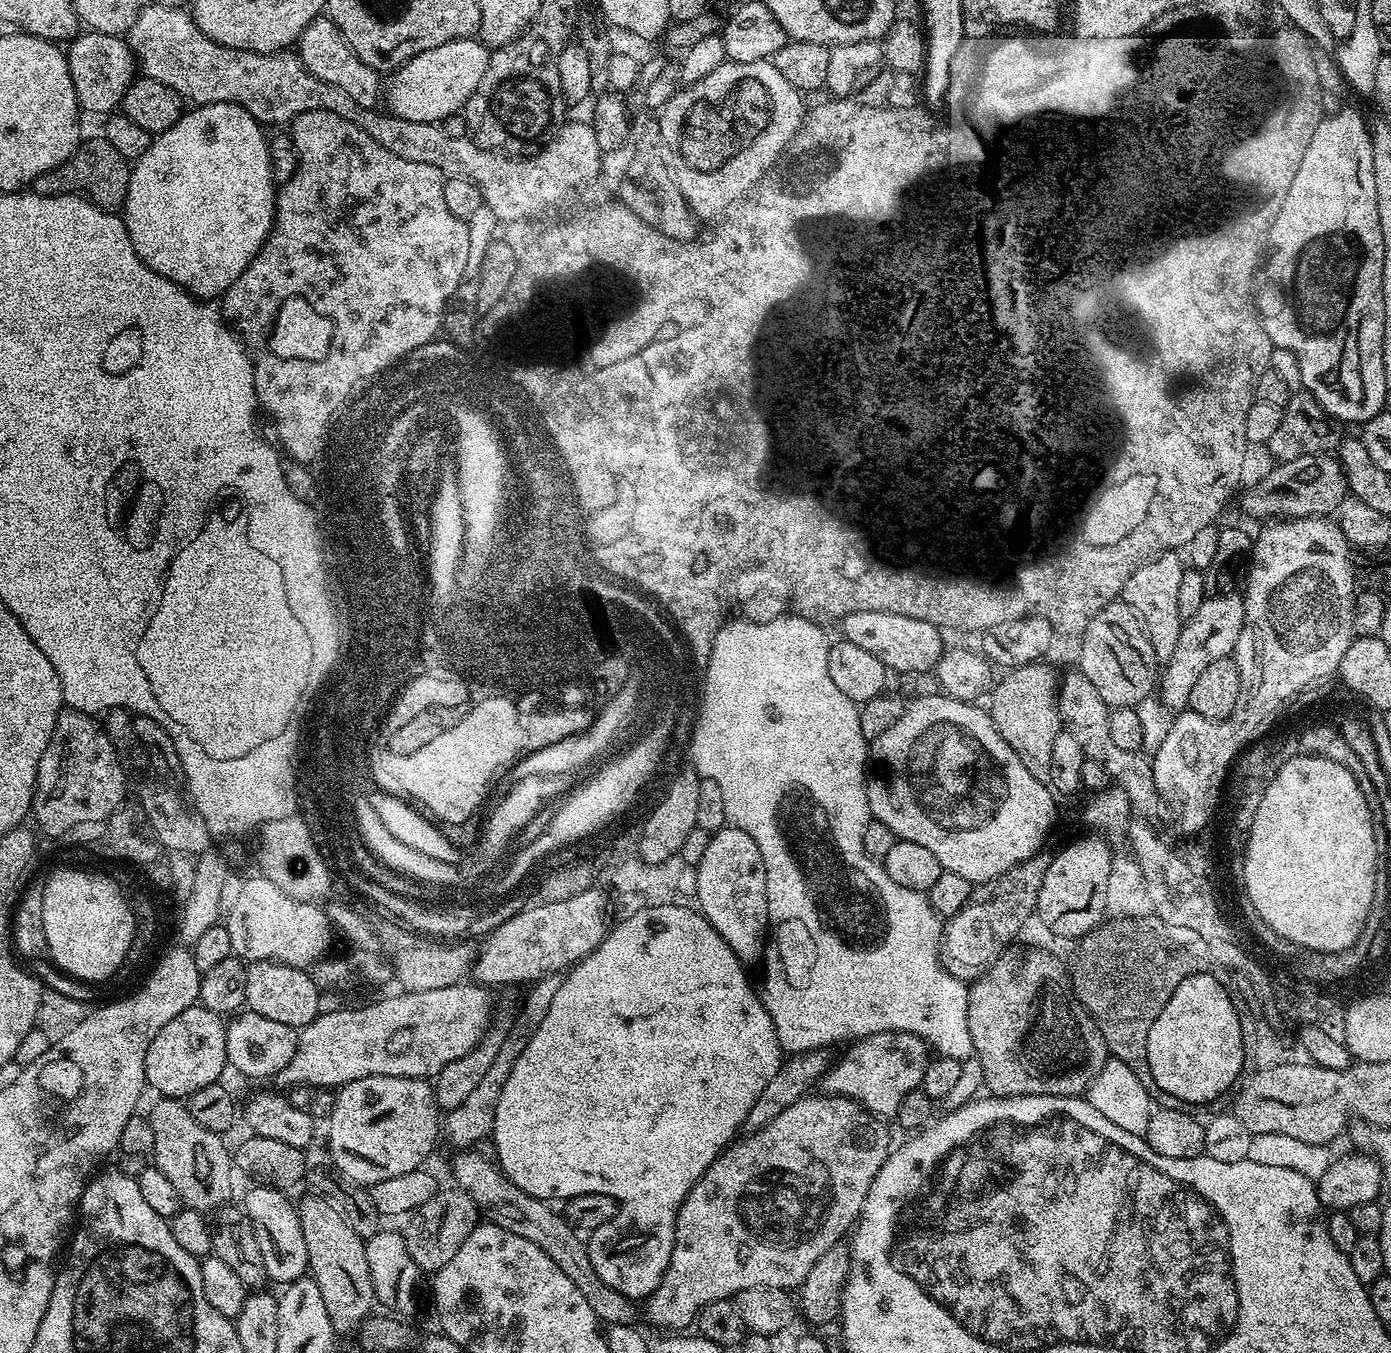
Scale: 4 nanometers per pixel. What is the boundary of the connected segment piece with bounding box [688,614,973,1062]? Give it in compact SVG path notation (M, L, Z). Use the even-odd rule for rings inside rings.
M785 614L777 616L775 620L766 620L763 622L753 622L748 618L742 620L729 619L727 623L720 629L720 633L714 638L712 643L712 652L706 661L708 669L704 672L704 701L700 704L700 717L696 720L696 729L692 732L692 745L689 746L688 752L692 755L691 767L699 772L701 777L706 780L718 782L718 787L722 789L722 802L724 803L724 819L731 827L742 830L746 834L750 834L750 838L754 838L754 843L758 846L758 850L762 854L762 862L766 866L766 894L768 895L768 919L770 921L771 931L776 932L776 952L780 955L780 969L775 972L776 964L772 960L765 959L763 961L764 972L764 988L762 987L762 999L766 1010L770 1014L770 1018L774 1022L774 1030L778 1034L778 1042L781 1049L785 1053L795 1054L797 1052L809 1052L815 1048L828 1048L836 1044L839 1040L848 1040L847 1042L855 1042L863 1040L864 1037L878 1035L879 1032L907 1032L915 1037L917 1041L929 1044L933 1048L933 1053L949 1056L961 1062L967 1061L967 1056L973 1055L972 1042L970 1038L969 1023L967 1021L967 1004L969 985L963 980L954 978L948 973L947 967L942 963L942 937L945 935L946 928L942 923L942 917L932 909L931 902L928 901L927 895L923 892L915 892L906 886L898 886L898 882L894 882L890 878L890 874L886 874L883 863L877 857L868 856L863 848L863 834L866 832L867 824L870 821L870 813L868 811L868 799L866 798L866 768L864 772L864 763L869 763L870 760L870 744L865 740L862 734L862 726L860 725L860 708L853 704L852 701L846 699L838 690L838 686L834 686L834 682L830 682L830 670L828 669L828 649L830 640L824 637L824 632L819 623L813 622L811 619L805 618L803 615Z

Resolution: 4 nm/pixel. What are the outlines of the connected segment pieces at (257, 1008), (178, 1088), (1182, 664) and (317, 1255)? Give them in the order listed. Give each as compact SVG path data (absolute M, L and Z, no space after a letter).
M253 960L246 967L244 1003L247 1011L270 1018L271 1021L282 1022L283 1025L297 1030L305 1028L322 1011L320 996L322 990L303 968L286 966L273 960Z
M193 1006L182 1010L178 1018L170 1018L158 1030L154 1042L150 1042L150 1050L146 1050L144 1078L147 1087L160 1092L156 1094L161 1097L187 1098L194 1090L217 1083L228 1067L225 1021L217 1012Z
M1217 594L1205 598L1192 616L1183 621L1178 634L1178 646L1174 646L1174 654L1163 665L1158 676L1158 696L1168 708L1184 710L1188 708L1190 690L1197 680L1198 674L1210 666L1210 662L1227 660L1235 653L1238 634L1242 634L1244 621L1243 595L1224 596Z
M308 1194L304 1201L299 1201L298 1211L302 1222L302 1238L306 1238L306 1254L308 1255L308 1272L310 1279L318 1282L318 1290L322 1290L322 1302L326 1302L326 1314L330 1314L332 1331L337 1337L348 1336L357 1331L360 1325L373 1315L377 1307L376 1291L370 1274L370 1262L366 1262L366 1240L344 1216L333 1201L325 1200L319 1194Z

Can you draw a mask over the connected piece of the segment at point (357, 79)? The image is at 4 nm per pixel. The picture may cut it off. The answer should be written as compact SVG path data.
M327 15L317 16L306 30L302 30L298 41L300 61L314 74L314 78L322 78L322 82L330 82L330 86L338 86L338 90L350 94L354 102L363 108L376 108L382 100L382 76L376 69L366 66L358 54L346 42L346 38L338 30L338 26Z

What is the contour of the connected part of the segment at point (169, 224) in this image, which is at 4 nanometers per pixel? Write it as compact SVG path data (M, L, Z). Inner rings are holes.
M202 104L185 111L170 130L159 133L146 154L131 165L130 186L122 205L130 242L150 270L170 278L198 300L212 302L223 297L272 233L278 184L273 179L269 137L264 132L242 106Z

